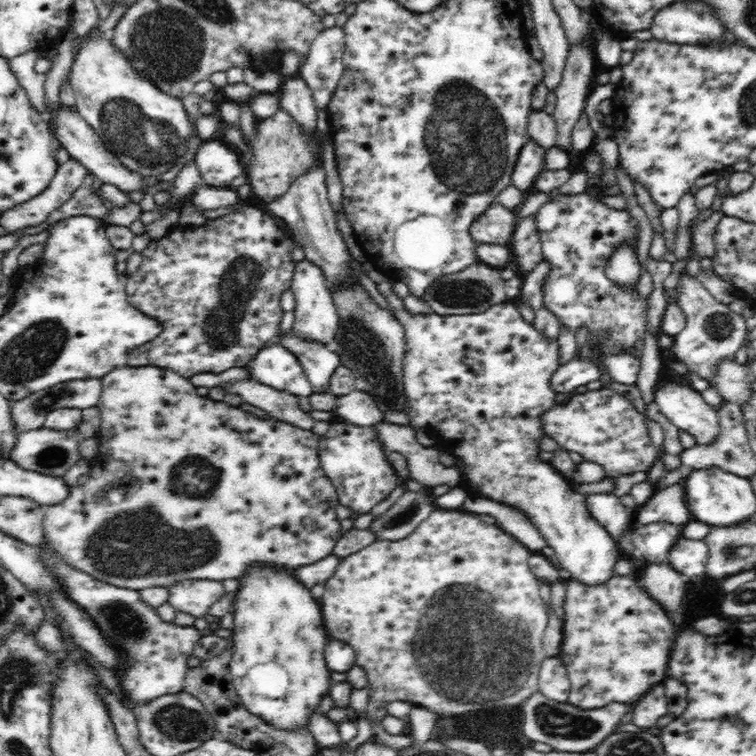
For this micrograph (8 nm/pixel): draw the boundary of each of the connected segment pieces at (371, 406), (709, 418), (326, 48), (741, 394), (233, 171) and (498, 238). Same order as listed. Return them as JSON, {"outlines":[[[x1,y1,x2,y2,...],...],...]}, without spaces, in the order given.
{"outlines":[[[354,389,344,396,336,396,336,405,335,413,347,423,368,427,383,423,384,414,366,392]],[[662,382,654,391,654,401,660,413,674,426,692,434,696,444,713,443,720,432,718,412,702,399,702,395,688,384]],[[337,25,325,28,314,38,306,58,300,65,300,77,308,83,319,109,326,111,342,78,344,51,344,29]],[[724,358,718,364,716,374,707,380,709,387,714,387,722,401,742,407,748,403,754,394,751,388,755,379,746,372,744,365,735,362,733,358]],[[223,140,203,142,195,152,195,165,206,185,231,188,230,182,246,175,241,155]],[[494,202,484,214,480,214,470,224,470,234,475,242,508,246,515,231,514,224,516,224,514,211,509,211,500,203]]]}

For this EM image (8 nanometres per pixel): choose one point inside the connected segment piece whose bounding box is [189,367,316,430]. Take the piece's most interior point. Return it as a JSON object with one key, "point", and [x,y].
{"point":[281,405]}

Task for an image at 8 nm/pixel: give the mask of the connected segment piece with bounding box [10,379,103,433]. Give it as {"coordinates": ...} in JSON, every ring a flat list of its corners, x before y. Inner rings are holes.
{"coordinates":[[102,379,62,382,52,389,30,394,23,400,10,402,10,415,18,433,38,430,45,417,54,410,97,407,102,394]]}

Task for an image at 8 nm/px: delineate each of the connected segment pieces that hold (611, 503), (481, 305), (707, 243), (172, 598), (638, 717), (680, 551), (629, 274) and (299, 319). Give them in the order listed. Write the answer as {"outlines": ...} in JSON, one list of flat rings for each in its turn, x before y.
{"outlines":[[[588,494,586,507,616,542,624,530,632,531,633,511,622,505,620,497,614,494]],[[482,262,435,280,426,289,423,300,432,308,432,312,438,313,440,316,480,314,480,312,488,310,490,306,508,302,500,269]],[[707,211,706,218,698,222,692,228,691,247,689,253,702,258,714,258,716,254,716,245,714,244,713,234,722,218,722,211]],[[186,580,177,582,169,589,168,604,175,612,192,614,194,618,204,617,222,595,226,594,221,581]],[[662,684,656,685,636,702,631,709,633,712,632,724,640,728,657,728,656,722,660,716,668,714,665,688]],[[680,536,670,551,669,564,689,578,705,574,708,557,709,548,703,540]],[[620,245,609,258,605,268,606,276,621,288,636,286,640,280,640,260,636,255,636,245]],[[300,260,295,265,291,291,295,296,295,319,293,333,302,341,314,341,320,344,332,343,337,331,339,316,336,310,329,284,326,282,322,271,309,260]]]}

